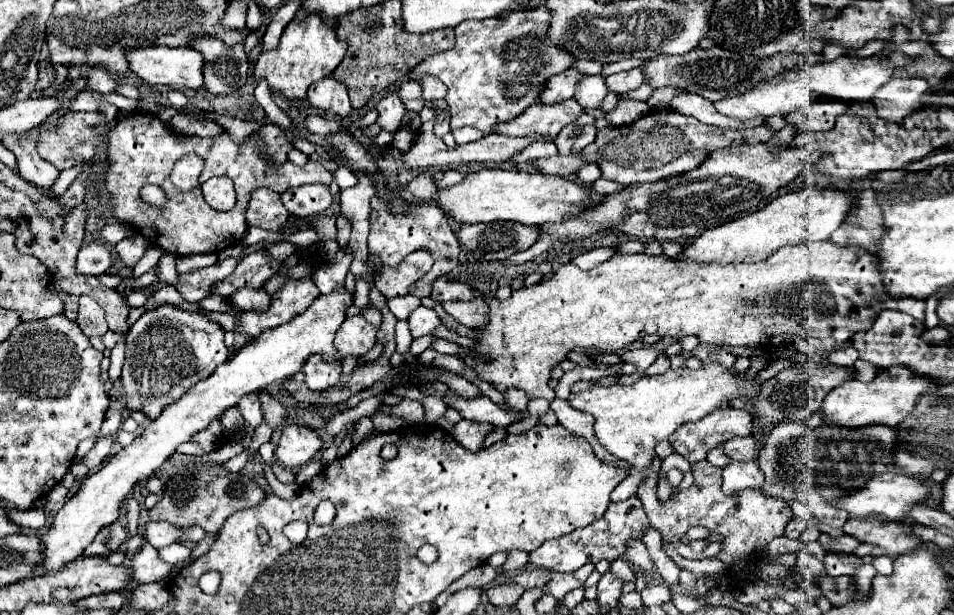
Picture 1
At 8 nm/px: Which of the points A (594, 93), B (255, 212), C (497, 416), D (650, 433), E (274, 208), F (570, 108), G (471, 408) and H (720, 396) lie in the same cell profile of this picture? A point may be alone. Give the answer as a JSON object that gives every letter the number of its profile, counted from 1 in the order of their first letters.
{"A":1,"B":2,"C":3,"D":4,"E":2,"F":5,"G":3,"H":4}

